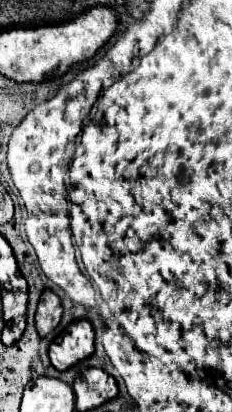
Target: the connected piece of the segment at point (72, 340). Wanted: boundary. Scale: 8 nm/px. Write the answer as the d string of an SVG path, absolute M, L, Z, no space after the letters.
M75 320L67 326L65 336L61 338L61 342L53 342L49 346L49 358L51 364L57 370L67 370L71 366L75 366L77 362L89 358L93 354L93 326L87 320Z

